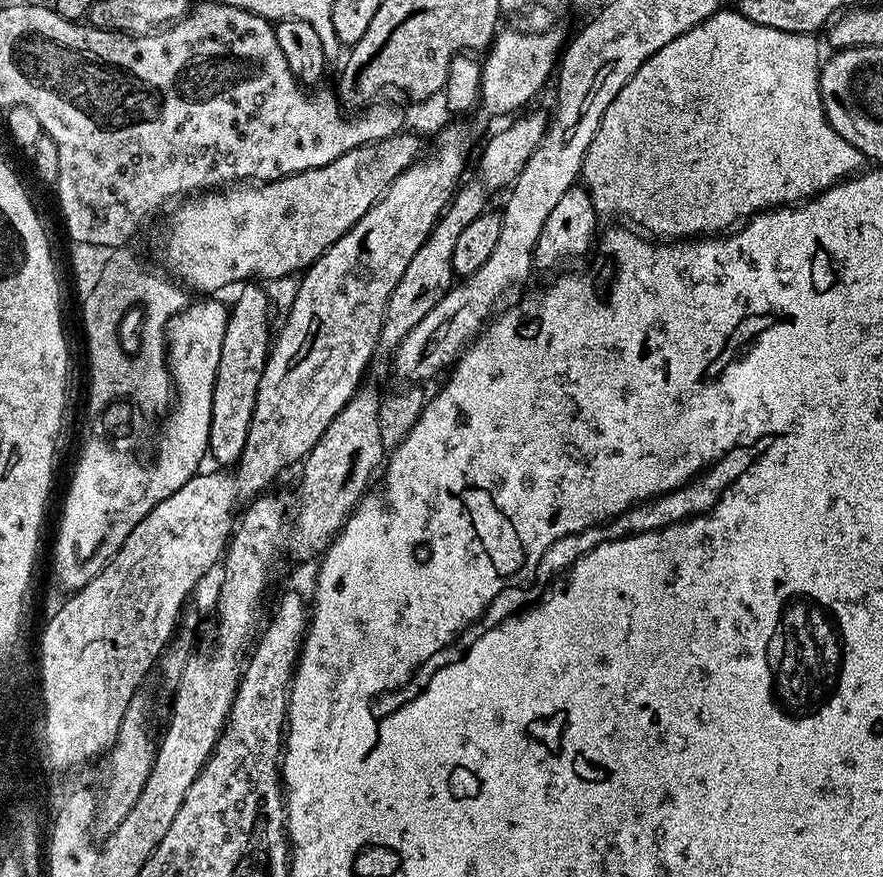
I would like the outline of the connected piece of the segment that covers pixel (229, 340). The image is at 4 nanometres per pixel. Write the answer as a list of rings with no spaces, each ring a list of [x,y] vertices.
[[[246,282],[239,287],[241,289],[229,307],[226,330],[222,338],[214,396],[211,398],[208,435],[209,455],[220,463],[217,464],[220,466],[235,465],[240,459],[272,340],[272,330],[268,328],[268,296],[259,286],[262,287],[256,282]]]

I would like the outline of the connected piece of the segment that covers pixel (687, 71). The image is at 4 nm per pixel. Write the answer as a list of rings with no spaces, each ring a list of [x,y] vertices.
[[[721,10],[713,16],[707,16],[701,24],[695,24],[681,36],[675,36],[673,40],[666,42],[650,59],[644,61],[641,68],[636,69],[626,82],[626,86],[622,86],[614,102],[610,102],[586,150],[582,184],[587,188],[588,196],[592,199],[597,213],[601,217],[625,216],[626,219],[633,220],[628,221],[633,225],[641,224],[636,226],[645,233],[653,232],[648,234],[656,238],[700,238],[705,234],[716,234],[721,230],[731,229],[733,227],[731,224],[735,220],[743,221],[753,214],[770,210],[775,206],[803,201],[855,173],[861,167],[859,164],[865,163],[866,158],[857,148],[850,146],[850,142],[846,142],[846,138],[842,138],[842,134],[838,134],[838,130],[834,130],[834,126],[830,126],[826,118],[820,97],[822,55],[820,56],[816,39],[815,35],[806,32],[787,32],[770,26],[760,26],[758,22],[746,18],[739,10],[732,12]]]

